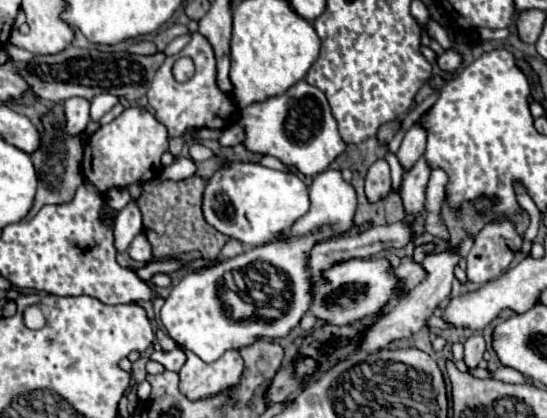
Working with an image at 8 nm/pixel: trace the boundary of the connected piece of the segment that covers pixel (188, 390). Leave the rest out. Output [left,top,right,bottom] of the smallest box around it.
[179,349,245,401]

